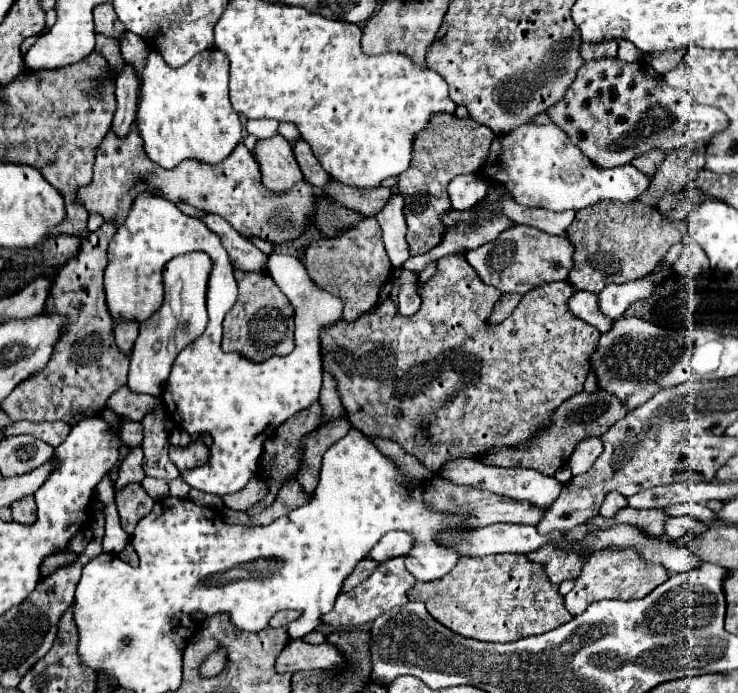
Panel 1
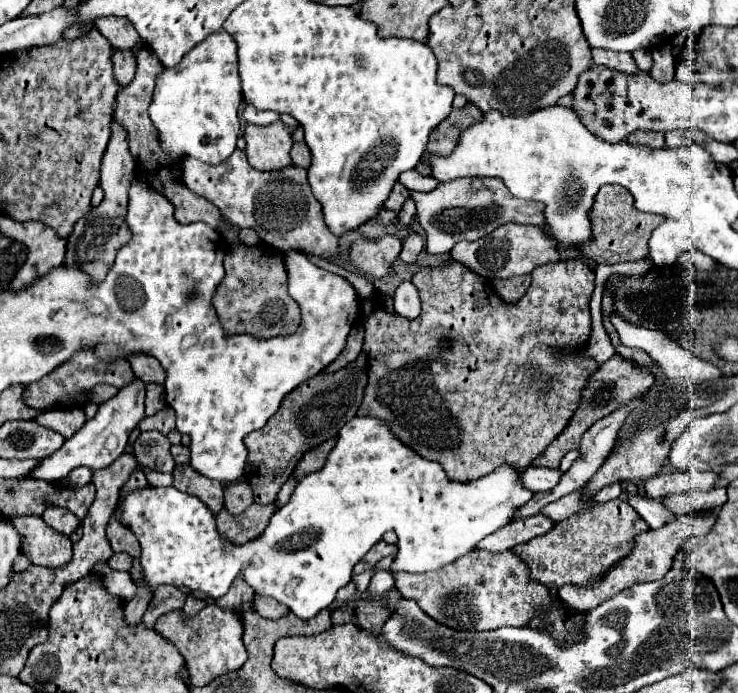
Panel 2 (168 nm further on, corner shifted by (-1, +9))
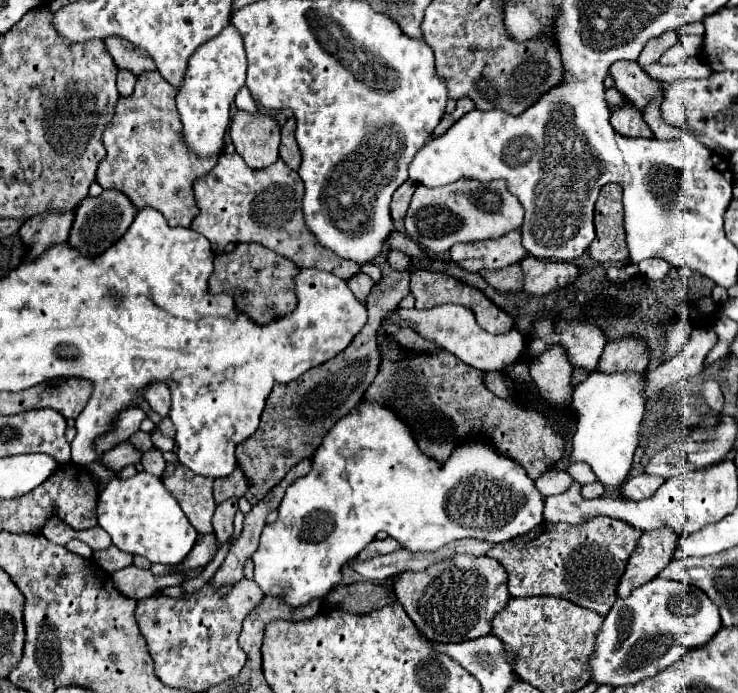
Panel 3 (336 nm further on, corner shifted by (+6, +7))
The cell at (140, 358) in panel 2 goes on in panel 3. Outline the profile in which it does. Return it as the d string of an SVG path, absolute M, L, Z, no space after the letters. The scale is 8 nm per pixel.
M154 382L146 390L146 400L148 400L150 408L154 412L158 412L162 418L168 416L168 412L170 412L170 390L168 390L168 386L164 386L160 382Z

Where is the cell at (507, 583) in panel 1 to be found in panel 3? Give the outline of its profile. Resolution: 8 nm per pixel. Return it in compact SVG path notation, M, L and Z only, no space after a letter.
M456 554L426 570L400 574L396 580L396 598L428 640L450 644L490 634L490 620L510 598L506 586L508 576L496 560L488 556Z

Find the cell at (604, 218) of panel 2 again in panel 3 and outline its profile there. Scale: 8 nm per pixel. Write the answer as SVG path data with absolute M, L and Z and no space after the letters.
M606 184L596 200L596 238L590 256L596 262L624 262L628 258L626 234L622 226L622 186Z

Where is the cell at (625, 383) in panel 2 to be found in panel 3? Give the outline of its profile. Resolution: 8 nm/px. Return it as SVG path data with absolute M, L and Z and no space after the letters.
M624 336L606 344L598 370L606 374L624 372L624 370L644 372L648 368L648 362L650 358L648 358L646 340L636 336Z

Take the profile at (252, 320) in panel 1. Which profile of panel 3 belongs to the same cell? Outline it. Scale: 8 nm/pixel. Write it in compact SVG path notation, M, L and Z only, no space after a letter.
M238 244L230 254L218 254L214 258L214 272L210 276L210 292L232 294L236 306L244 310L256 324L268 324L278 316L290 314L296 308L294 276L300 268L288 258L260 246L260 244Z

